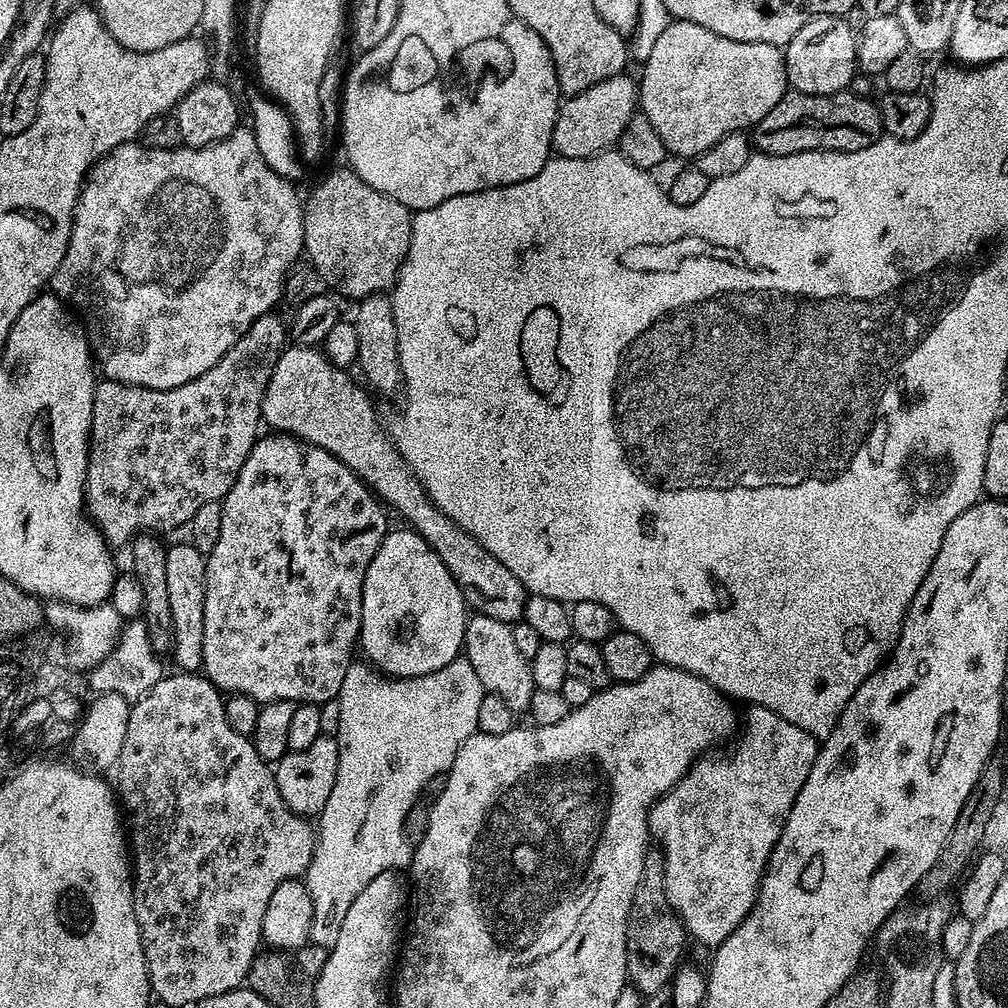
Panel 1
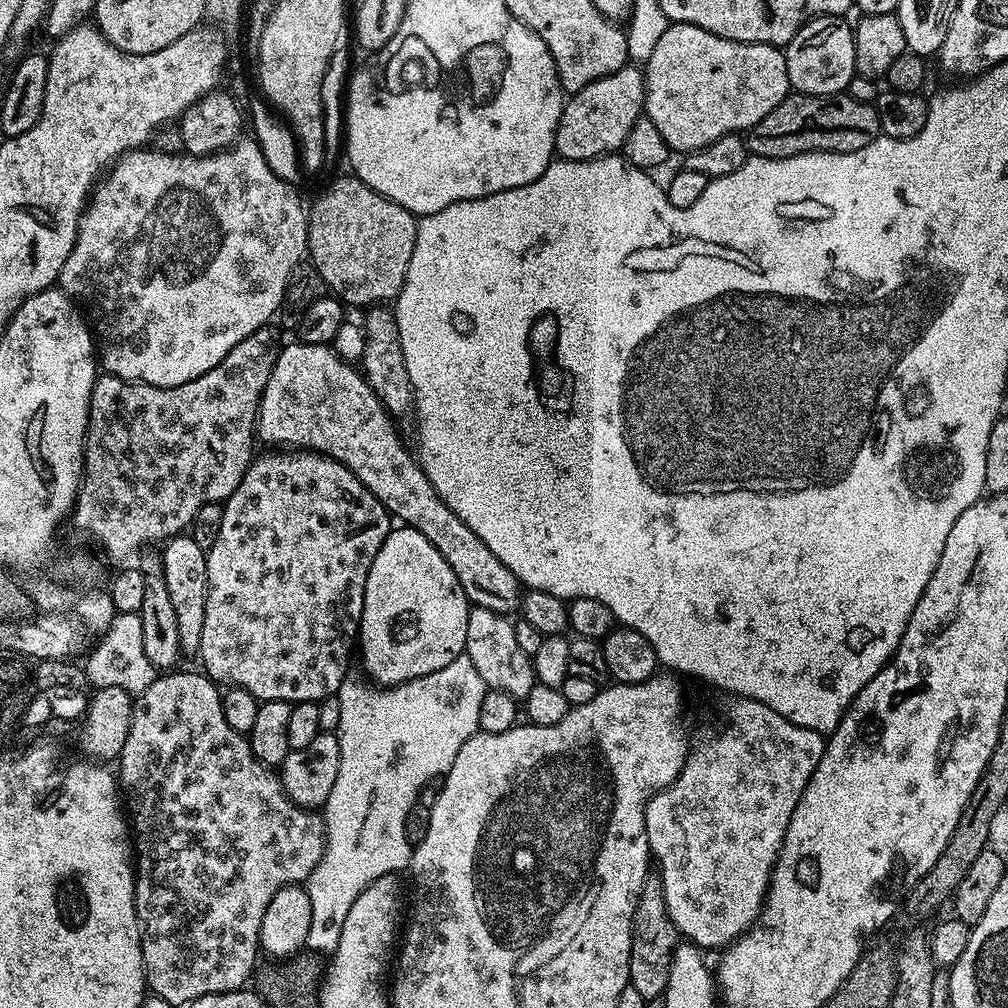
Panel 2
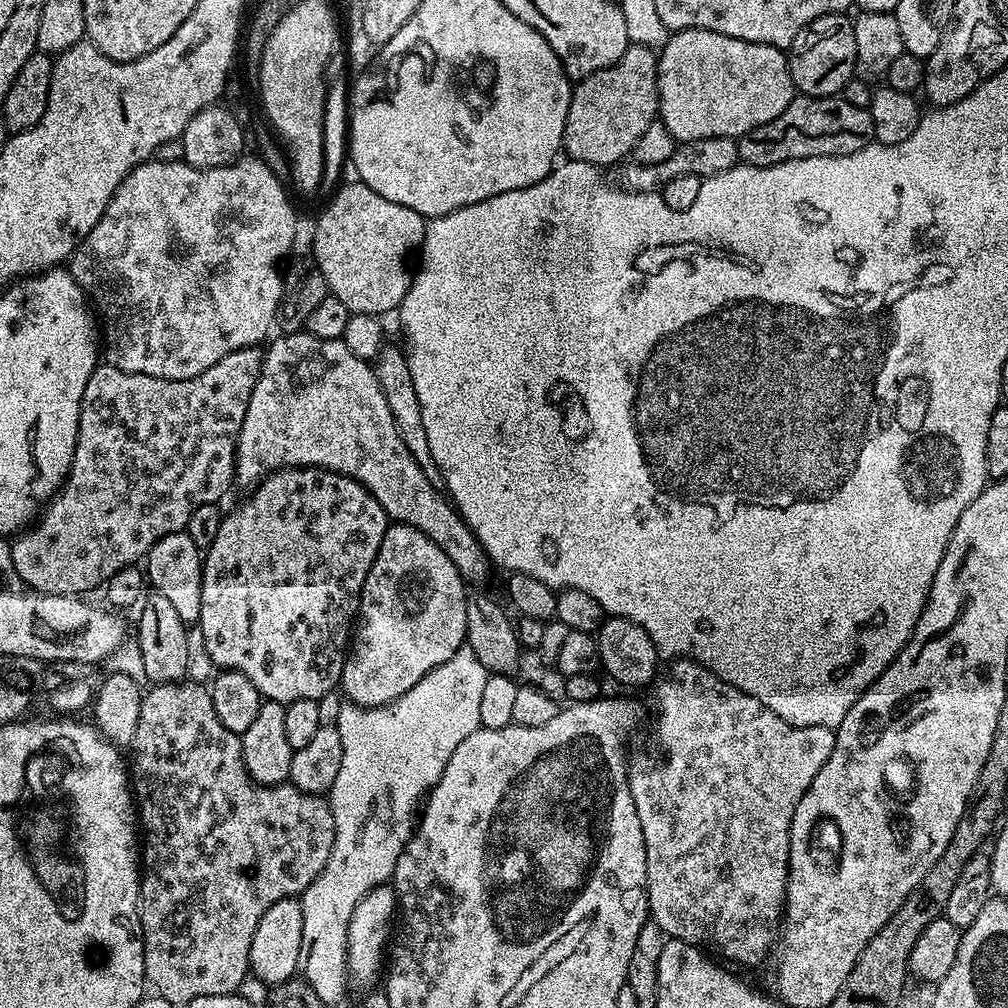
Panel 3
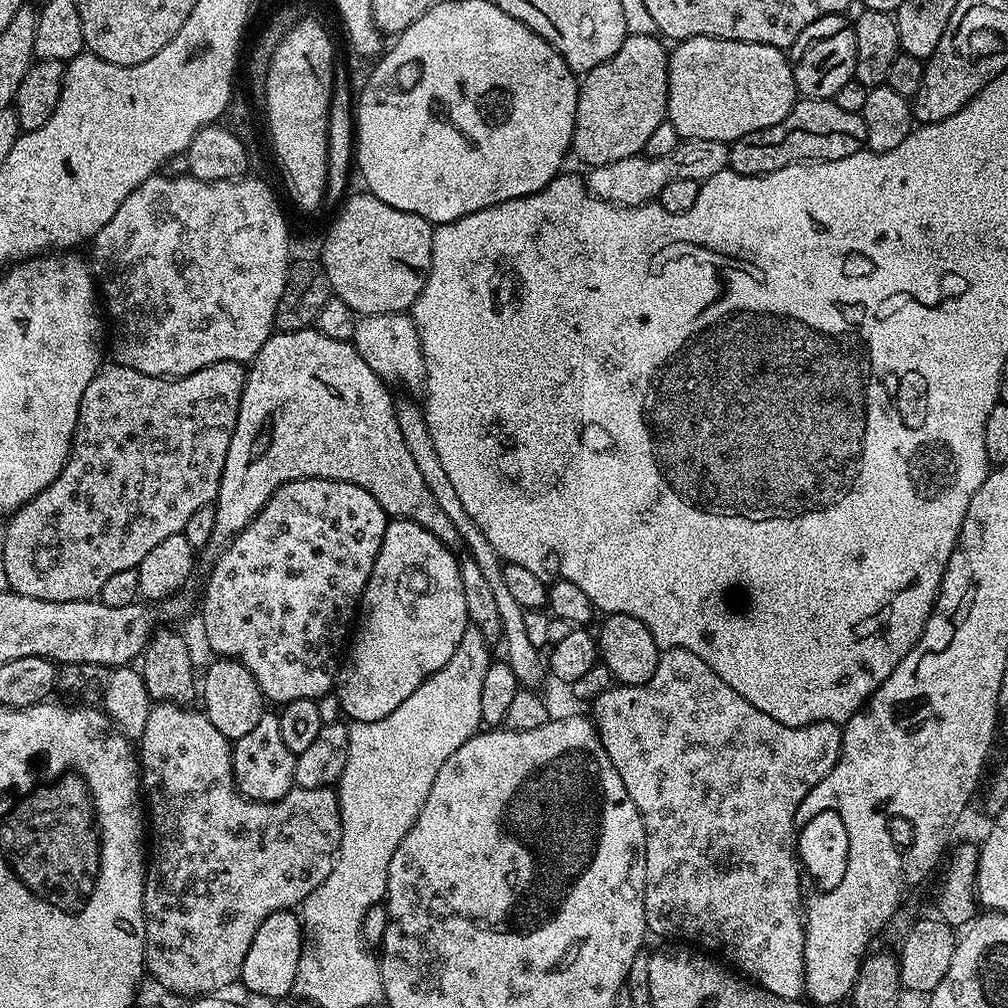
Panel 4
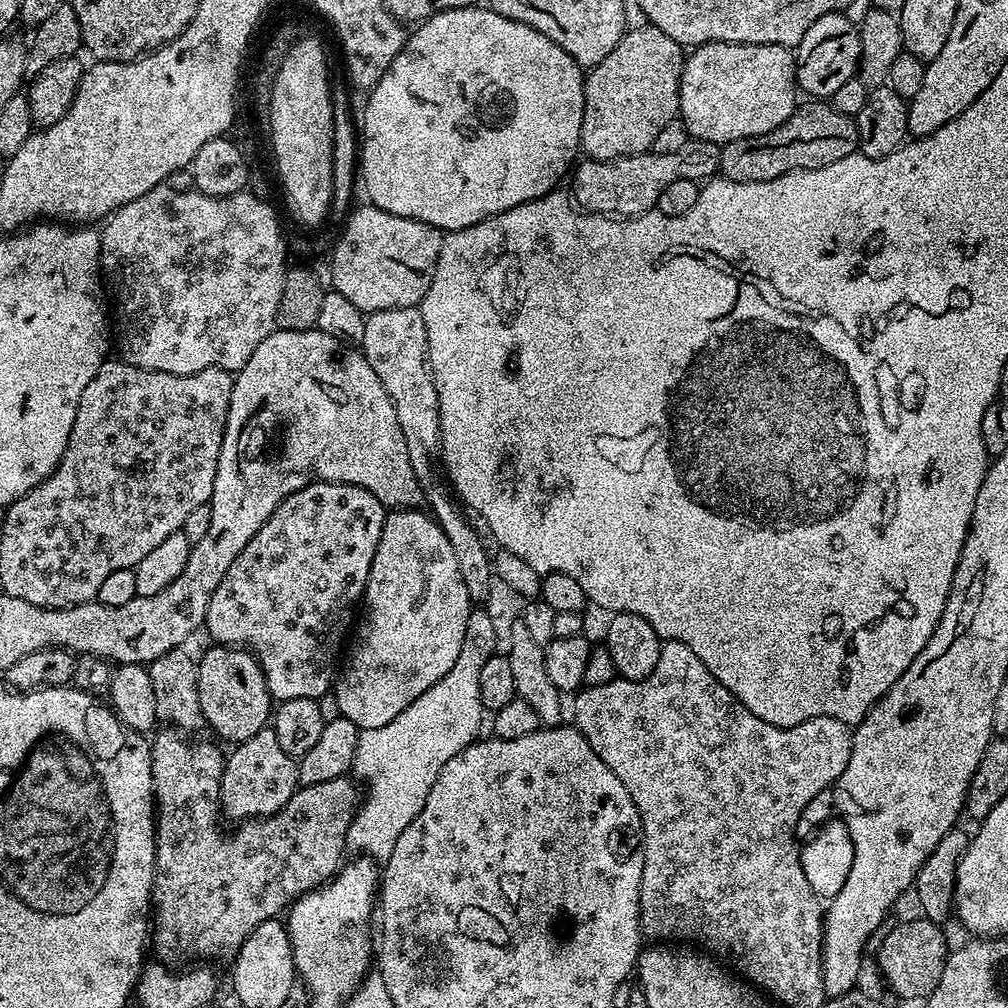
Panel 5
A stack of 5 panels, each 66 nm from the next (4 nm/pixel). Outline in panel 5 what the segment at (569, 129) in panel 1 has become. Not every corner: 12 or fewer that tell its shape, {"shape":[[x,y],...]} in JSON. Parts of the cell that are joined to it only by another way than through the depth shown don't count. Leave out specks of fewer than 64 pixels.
{"shape":[[645,22],[587,69],[587,159],[651,149],[685,49]]}

